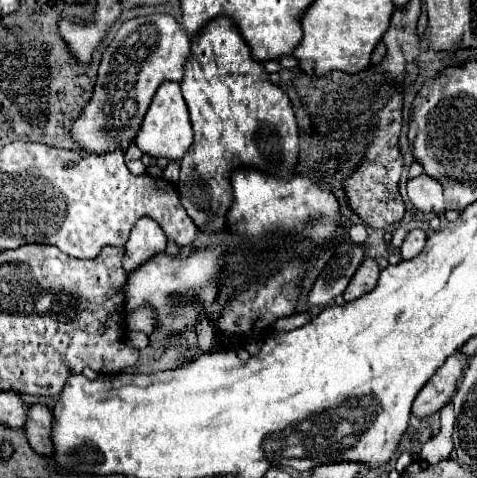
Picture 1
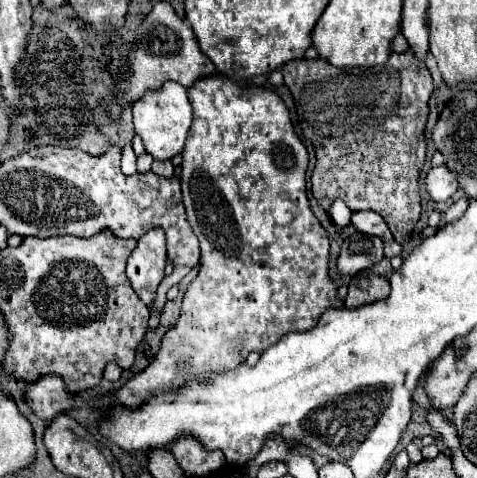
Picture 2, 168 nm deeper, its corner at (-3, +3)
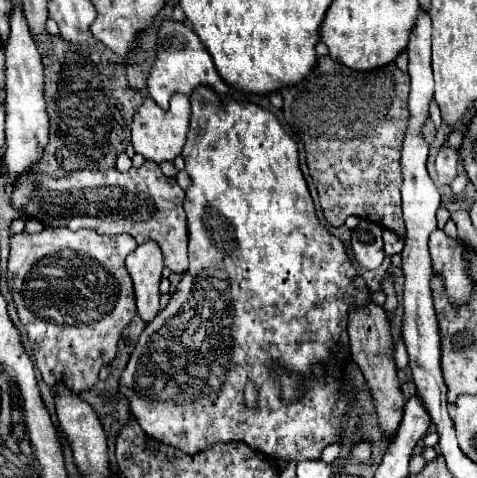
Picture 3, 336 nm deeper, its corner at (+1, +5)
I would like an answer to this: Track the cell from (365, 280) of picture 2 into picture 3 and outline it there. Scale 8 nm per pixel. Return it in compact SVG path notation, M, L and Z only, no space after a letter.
M370 302L366 308L354 308L350 312L348 334L350 334L352 360L364 372L366 384L368 384L372 400L374 400L378 426L388 438L392 438L396 434L400 422L402 422L402 410L404 410L406 400L404 400L402 390L400 390L396 366L394 366L394 362L390 362L390 358L386 358L386 354L390 354L390 346L394 344L394 340L392 340L392 334L390 334L390 324L386 320L384 308L380 304L376 304L376 302Z

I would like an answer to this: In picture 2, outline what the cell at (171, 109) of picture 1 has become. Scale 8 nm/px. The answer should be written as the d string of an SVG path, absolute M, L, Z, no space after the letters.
M166 80L156 90L146 92L132 108L134 112L134 130L142 138L146 150L156 158L156 160L170 160L172 156L180 154L186 144L186 136L190 130L190 124L194 120L192 116L192 106L186 94L186 88L180 86L178 82Z

